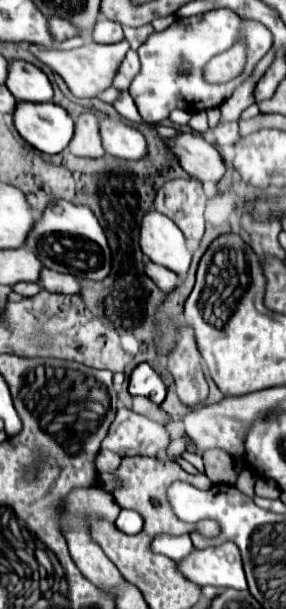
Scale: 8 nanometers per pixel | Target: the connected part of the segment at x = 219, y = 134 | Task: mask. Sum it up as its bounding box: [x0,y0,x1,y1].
[213,122,241,146]

